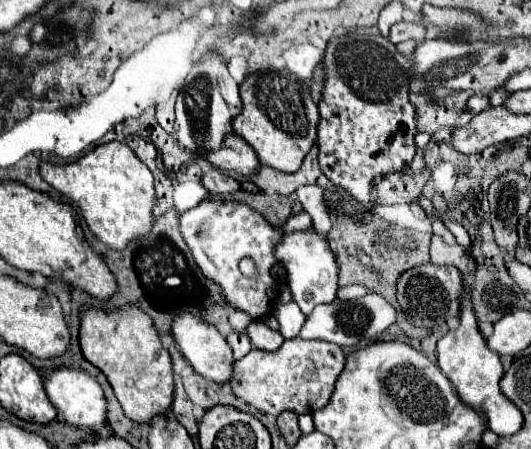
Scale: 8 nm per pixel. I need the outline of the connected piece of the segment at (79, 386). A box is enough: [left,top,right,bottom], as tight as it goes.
[44,367,108,431]

